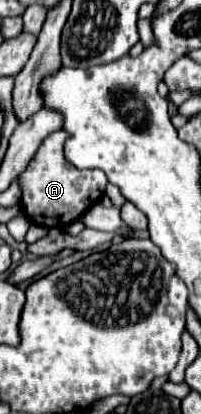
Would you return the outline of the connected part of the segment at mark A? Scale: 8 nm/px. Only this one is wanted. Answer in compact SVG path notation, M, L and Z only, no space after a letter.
M62 130L50 134L42 142L38 154L34 156L34 162L30 162L26 172L18 178L22 190L20 204L24 208L26 218L32 224L44 228L64 228L78 220L86 210L100 202L108 184L108 178L106 174L102 174L102 170L74 170L74 166L70 166L70 162L66 162L64 158L64 140L66 134L62 134Z

